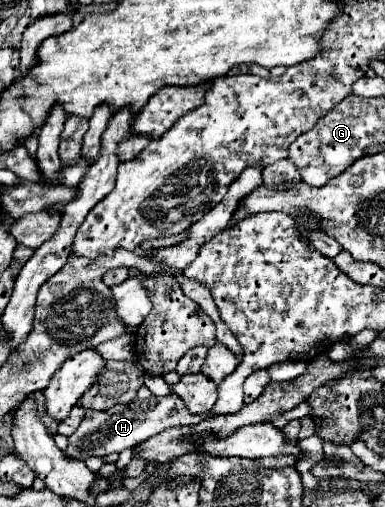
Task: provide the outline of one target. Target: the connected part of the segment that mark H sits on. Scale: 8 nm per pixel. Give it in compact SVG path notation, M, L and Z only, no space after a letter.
M167 394L167 396L149 396L147 400L133 400L129 404L119 404L113 406L105 412L99 410L87 410L85 420L79 424L77 432L69 436L69 446L65 448L65 456L69 460L81 460L85 462L91 456L107 456L111 452L123 452L127 448L135 448L139 442L171 428L171 426L195 426L201 420L207 418L197 418L193 416L181 398L177 394Z

